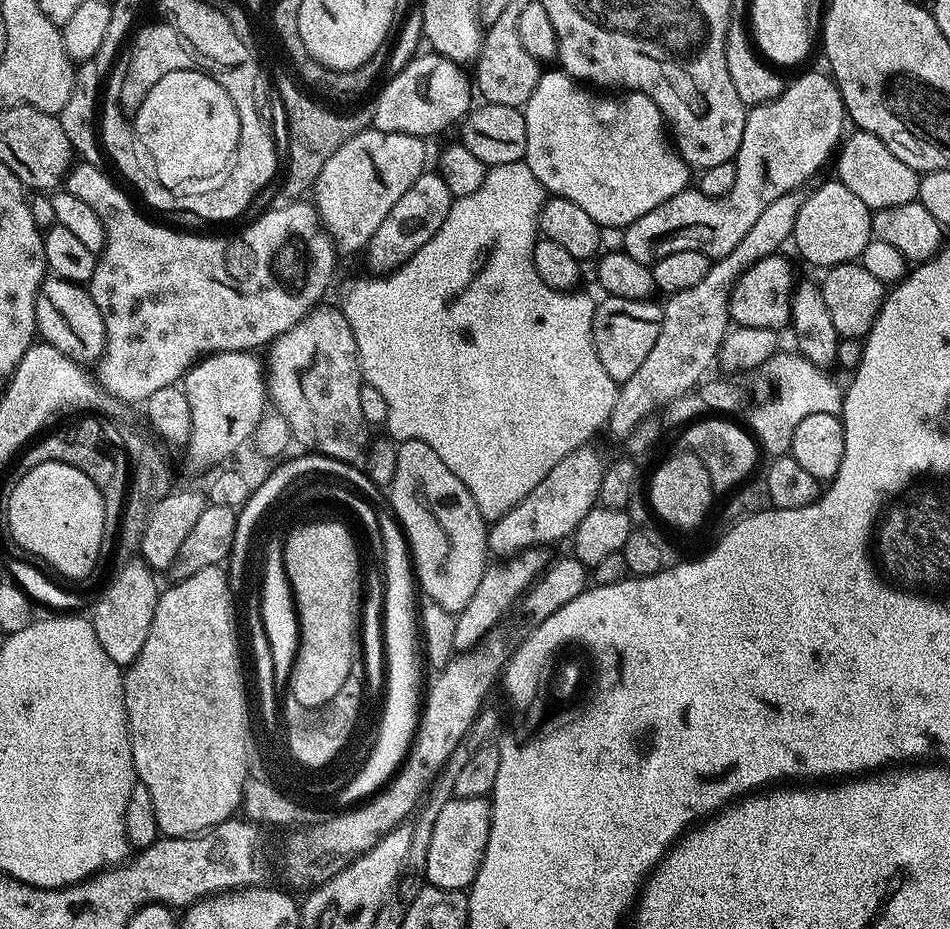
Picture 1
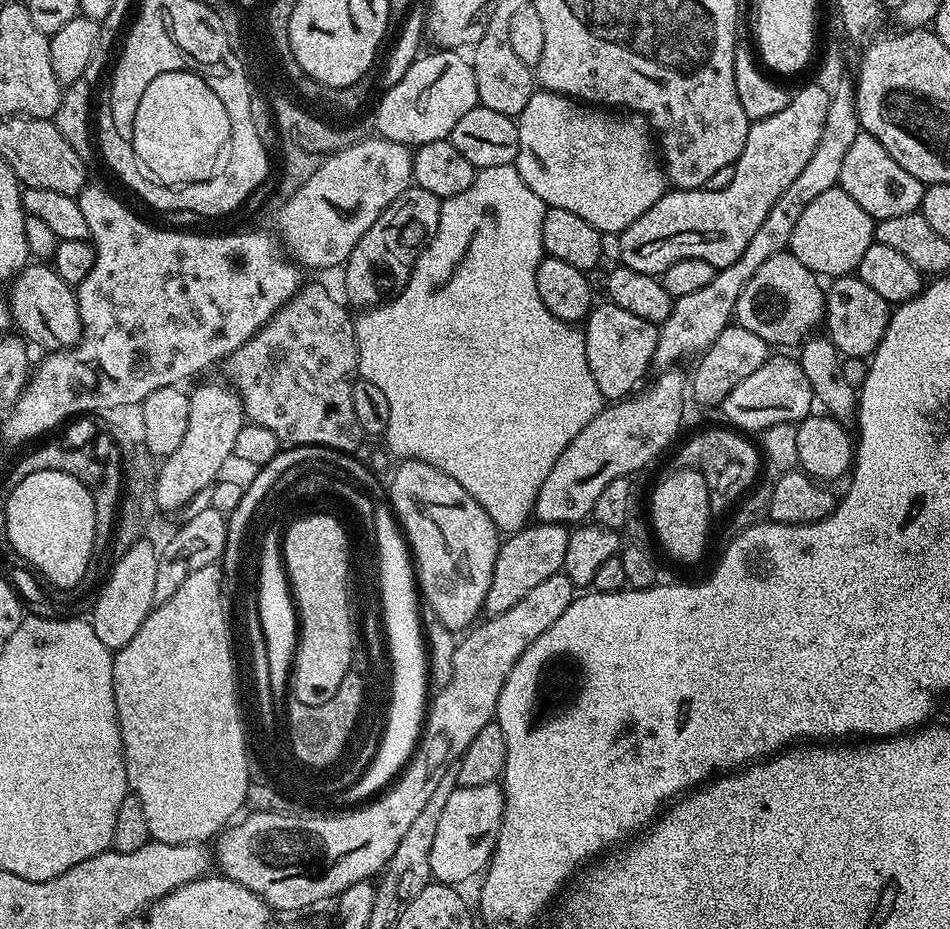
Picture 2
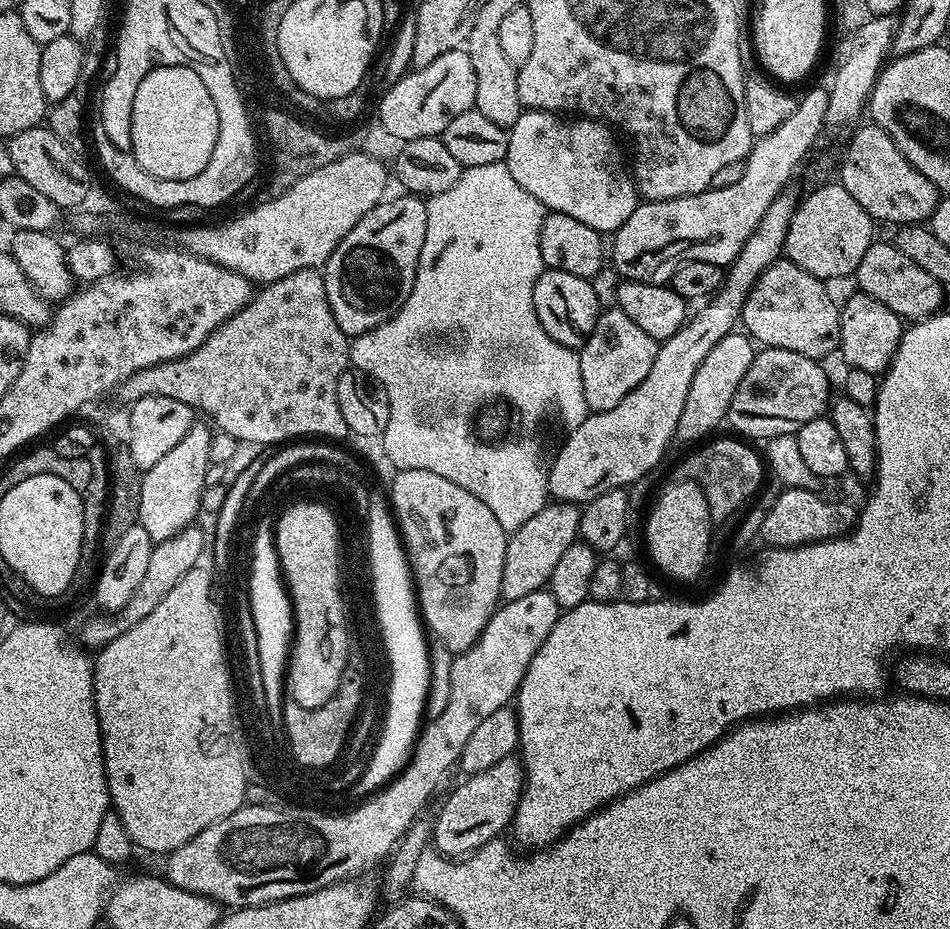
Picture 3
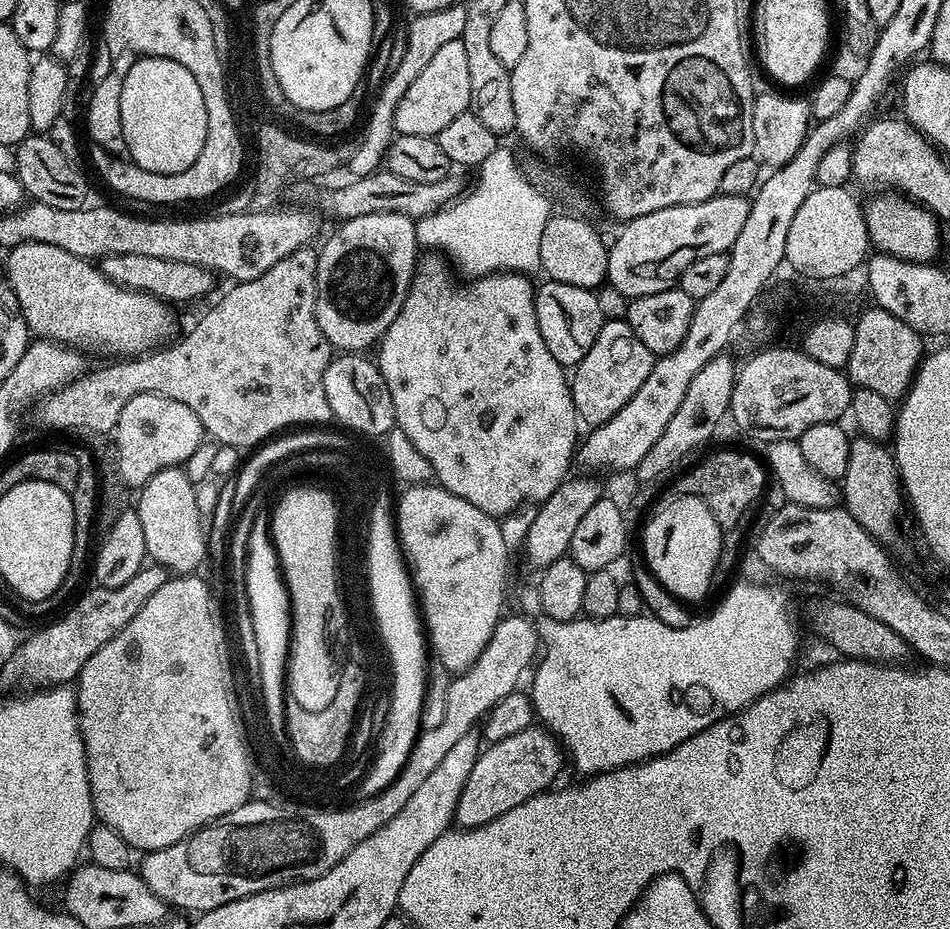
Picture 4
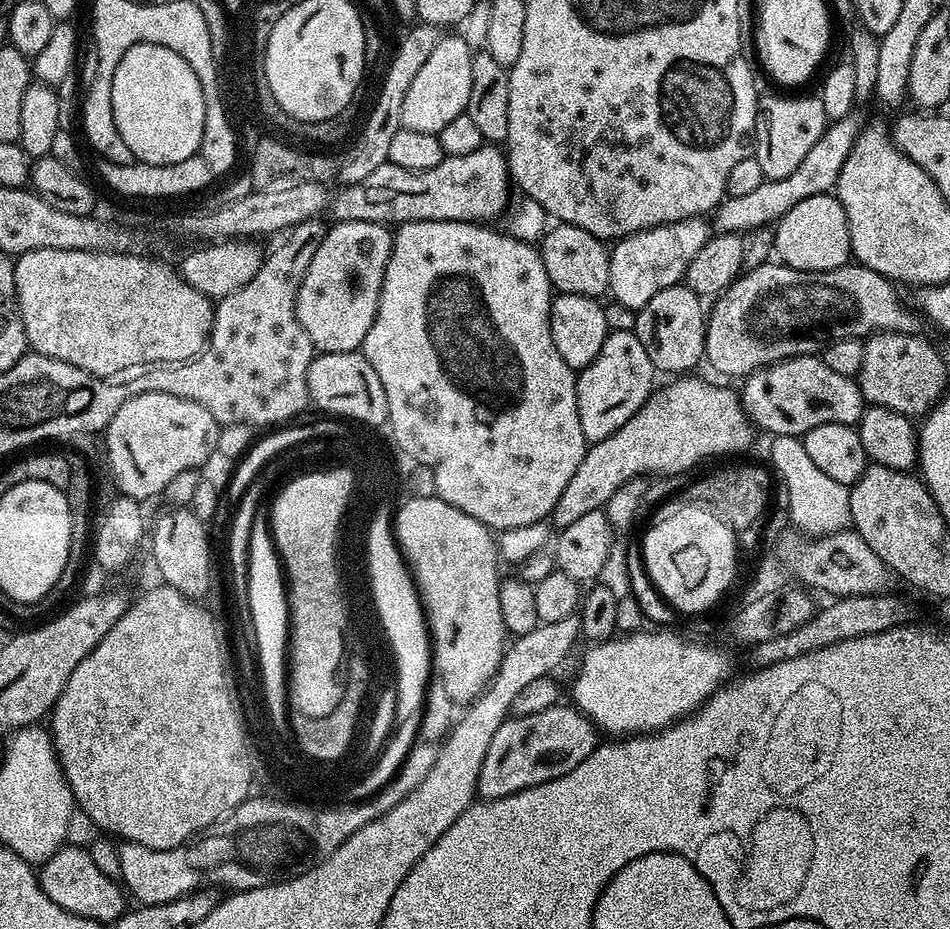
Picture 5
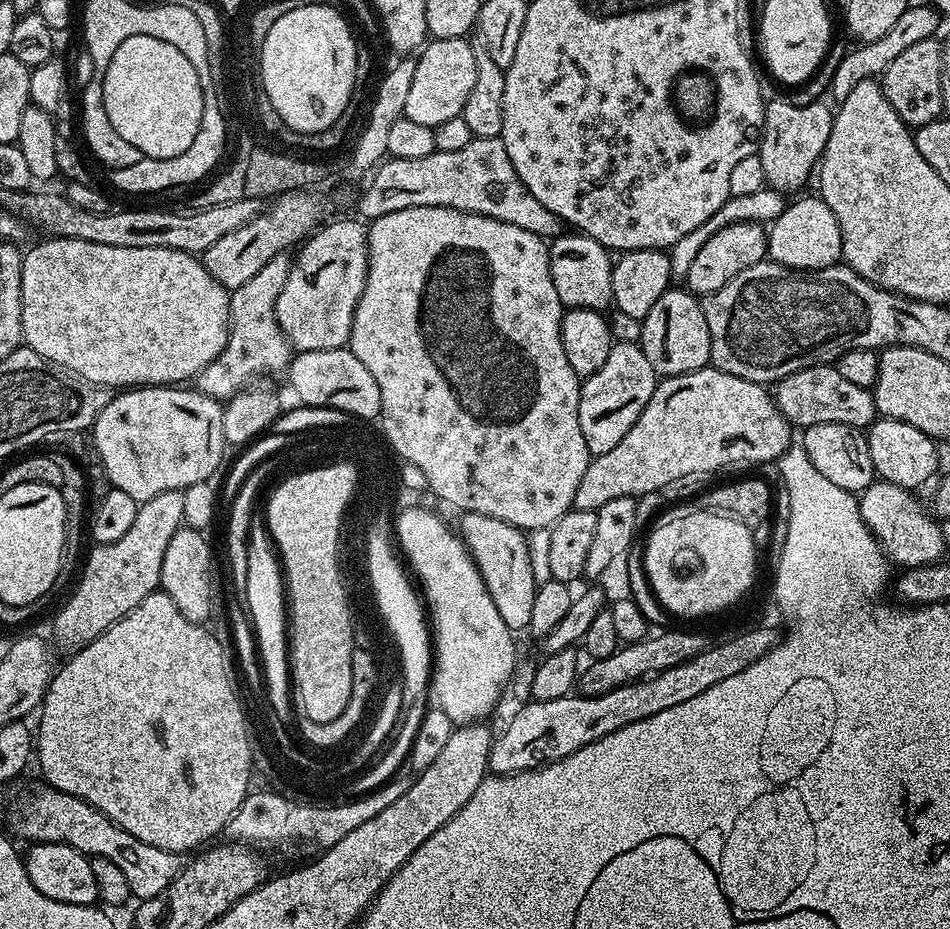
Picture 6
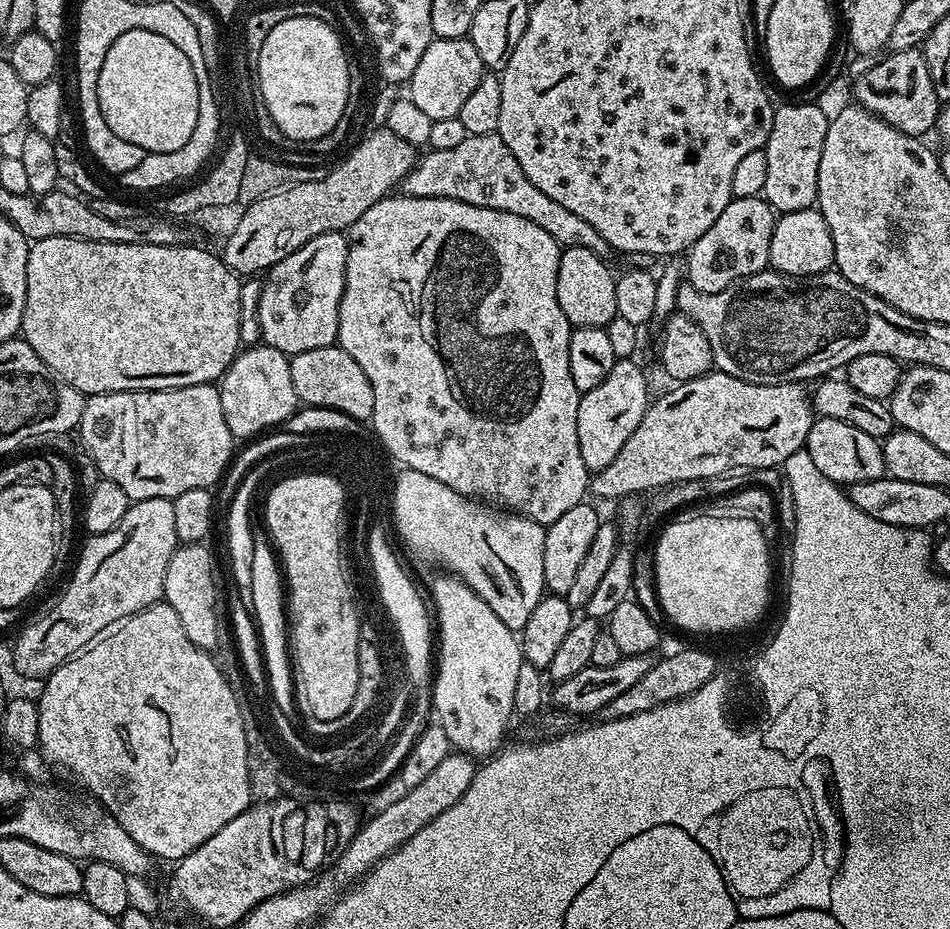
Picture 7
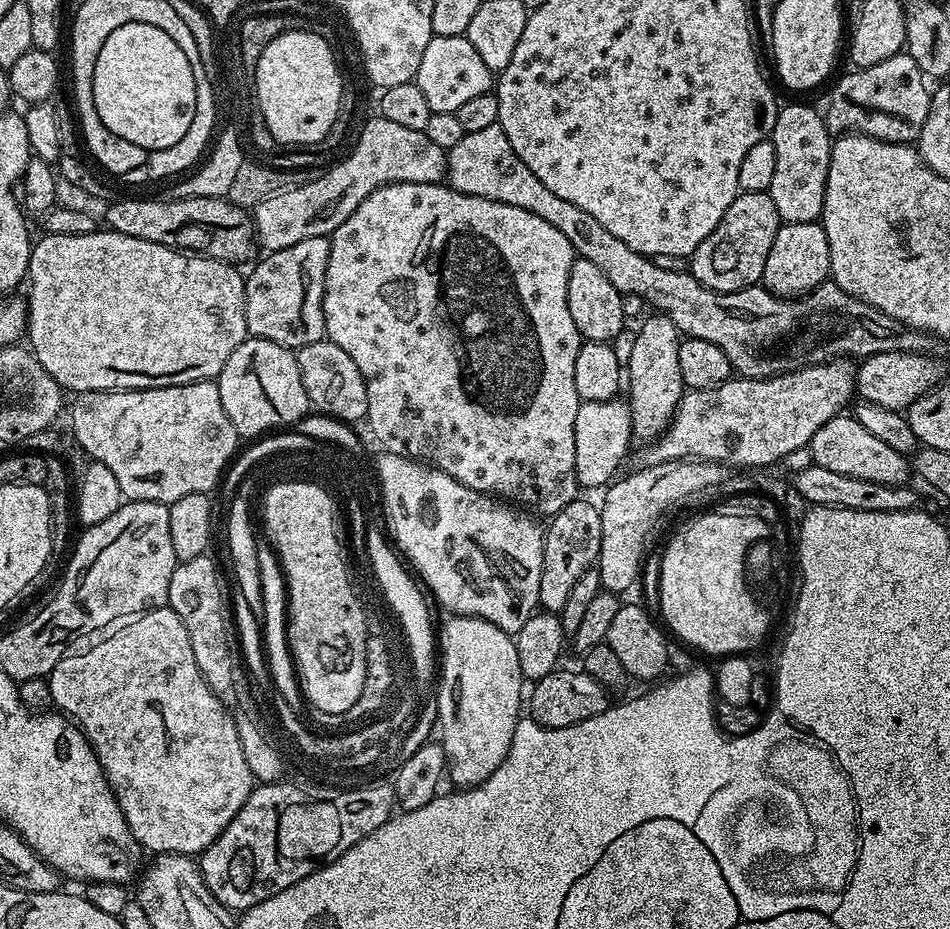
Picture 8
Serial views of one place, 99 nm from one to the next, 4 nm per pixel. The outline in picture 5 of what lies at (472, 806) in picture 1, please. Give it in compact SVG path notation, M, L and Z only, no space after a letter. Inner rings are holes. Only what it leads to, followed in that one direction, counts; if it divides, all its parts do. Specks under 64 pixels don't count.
M559 702L554 706L550 706L546 710L538 710L538 714L526 714L525 716L512 716L505 720L502 726L498 726L498 734L494 734L493 740L490 741L490 750L486 750L486 759L482 762L482 770L478 774L478 786L476 787L477 793L483 799L497 800L503 796L509 796L515 792L526 790L530 786L538 786L550 782L554 778L562 778L562 774L570 774L570 770L574 770L574 766L578 766L578 762L582 762L588 755L591 754L592 749L598 743L598 729L579 708L573 706L568 702Z

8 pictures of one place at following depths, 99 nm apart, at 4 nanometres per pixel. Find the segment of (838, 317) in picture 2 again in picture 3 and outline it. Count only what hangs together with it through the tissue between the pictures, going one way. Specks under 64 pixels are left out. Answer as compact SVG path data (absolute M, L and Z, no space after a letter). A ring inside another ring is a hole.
M859 290L848 301L840 304L840 347L839 355L844 355L848 368L866 370L866 374L879 377L887 372L889 364L896 356L900 339L906 324L898 314Z

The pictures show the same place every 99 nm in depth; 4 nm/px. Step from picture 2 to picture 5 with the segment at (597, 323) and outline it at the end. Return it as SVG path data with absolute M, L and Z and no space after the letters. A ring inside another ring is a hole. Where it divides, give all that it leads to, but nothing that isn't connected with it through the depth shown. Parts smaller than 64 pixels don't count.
M609 331L606 342L602 342L602 350L598 350L598 358L590 362L590 366L579 369L576 377L576 405L578 418L582 422L582 434L589 442L602 438L610 438L614 430L626 426L630 418L652 395L654 391L654 369L650 362L650 354L646 354L646 346L638 342L635 331Z

